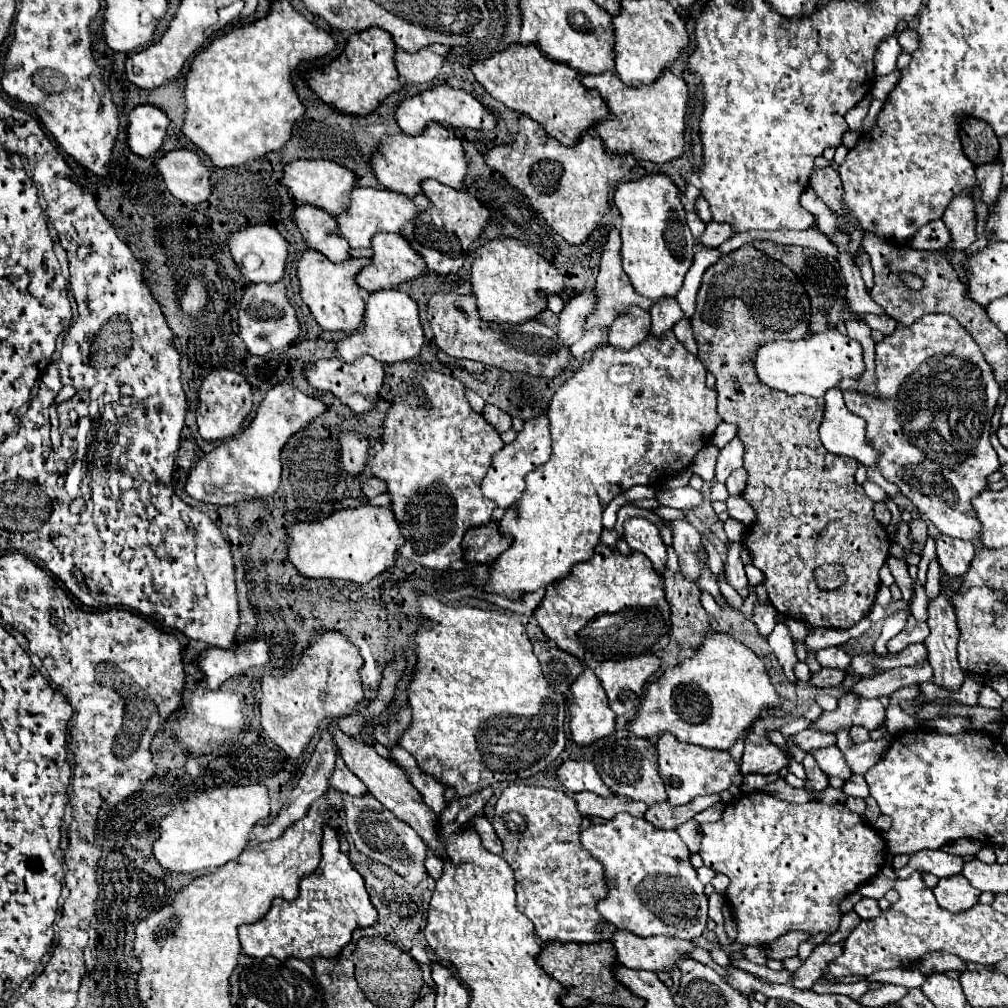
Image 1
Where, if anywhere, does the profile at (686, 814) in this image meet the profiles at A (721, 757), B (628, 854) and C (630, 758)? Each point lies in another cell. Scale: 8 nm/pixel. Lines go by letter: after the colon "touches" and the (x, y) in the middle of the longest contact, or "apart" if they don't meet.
A: touches (691, 801)
B: touches (656, 826)
C: touches (656, 802)

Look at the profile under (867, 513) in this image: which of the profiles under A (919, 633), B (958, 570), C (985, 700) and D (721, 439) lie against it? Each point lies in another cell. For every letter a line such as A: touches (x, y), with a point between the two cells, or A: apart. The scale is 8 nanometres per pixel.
A: apart
B: apart
C: apart
D: touches (734, 425)

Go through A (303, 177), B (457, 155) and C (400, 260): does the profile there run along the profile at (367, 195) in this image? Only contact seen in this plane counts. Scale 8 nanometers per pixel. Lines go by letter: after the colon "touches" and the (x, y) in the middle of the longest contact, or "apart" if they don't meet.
A: touches (349, 203)
B: touches (401, 193)
C: touches (383, 232)

